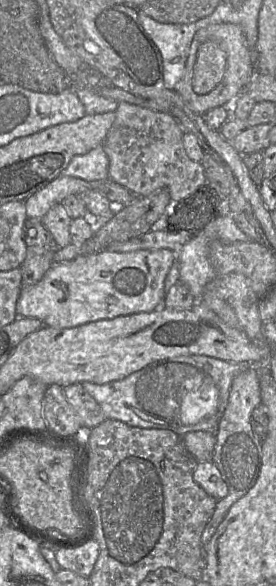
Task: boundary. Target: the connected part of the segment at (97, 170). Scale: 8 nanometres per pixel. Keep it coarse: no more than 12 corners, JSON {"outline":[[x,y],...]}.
{"outline":[[103,144],[74,156],[63,175],[86,181],[109,179]]}

